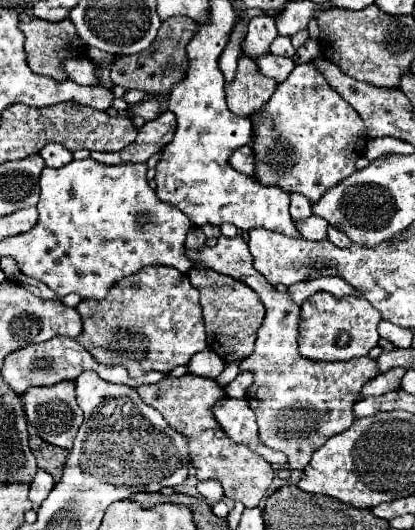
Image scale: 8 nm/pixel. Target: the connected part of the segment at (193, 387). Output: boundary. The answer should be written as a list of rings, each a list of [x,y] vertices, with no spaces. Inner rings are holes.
[[[185,374],[181,378],[165,376],[157,384],[139,386],[137,392],[145,404],[157,408],[163,414],[169,426],[173,426],[175,430],[187,436],[191,462],[197,470],[199,480],[207,480],[207,478],[219,480],[225,490],[225,496],[243,502],[245,508],[255,508],[261,502],[275,476],[273,466],[261,454],[253,452],[247,444],[233,442],[225,434],[225,430],[217,424],[213,416],[213,406],[221,398],[225,398],[225,390],[215,380],[195,374]]]

